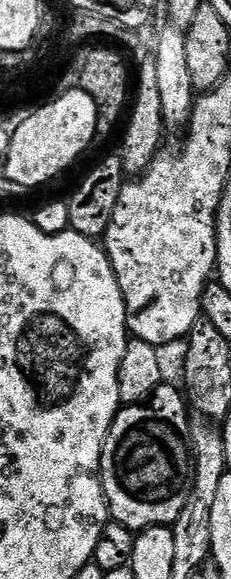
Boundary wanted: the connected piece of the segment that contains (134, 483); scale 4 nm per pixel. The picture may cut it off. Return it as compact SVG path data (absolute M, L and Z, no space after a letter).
M161 384L143 402L125 405L117 412L100 457L100 483L104 485L111 521L121 522L134 532L151 526L171 527L172 523L178 520L178 516L182 516L186 500L190 500L194 473L190 441L190 406L179 385L168 385Z

